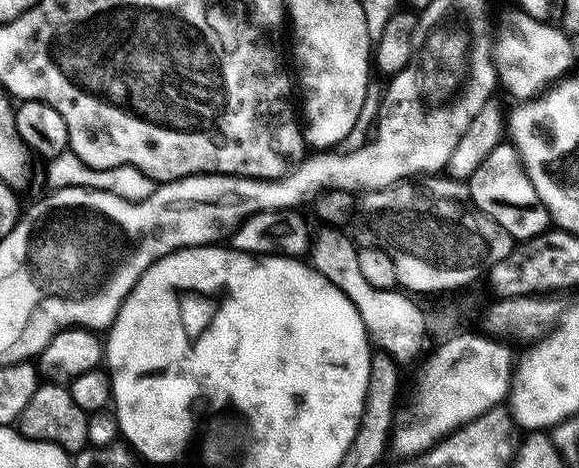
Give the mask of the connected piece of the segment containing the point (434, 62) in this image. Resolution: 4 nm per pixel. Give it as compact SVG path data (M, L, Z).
M432 27L428 31L427 44L420 43L417 51L407 67L402 68L401 71L396 72L394 76L390 77L389 83L391 84L387 88L387 93L384 94L383 100L383 113L379 116L379 125L375 128L375 141L372 144L363 144L360 148L355 148L352 152L347 152L342 156L339 150L319 150L314 154L315 156L308 155L300 164L293 169L288 176L282 176L276 180L258 180L257 178L249 178L248 176L186 176L180 180L169 180L160 183L156 187L153 195L147 200L126 200L125 198L117 197L113 203L108 204L108 211L111 212L112 216L119 216L119 212L123 212L123 220L127 220L127 228L131 228L131 232L135 232L135 236L147 236L147 232L151 232L151 228L147 228L147 224L151 224L151 220L155 220L155 228L159 228L159 220L163 220L163 224L171 224L171 228L167 228L167 236L163 236L163 240L159 240L159 244L163 244L163 256L167 256L171 252L171 244L179 244L183 248L200 248L203 244L214 244L218 245L219 240L222 238L230 237L231 233L238 228L241 222L248 220L253 214L258 212L264 212L265 210L282 210L284 208L298 209L299 203L302 200L307 202L314 201L315 197L320 192L328 191L332 188L340 188L343 192L349 192L352 194L358 193L358 188L362 190L374 190L377 188L387 188L391 184L397 184L400 182L410 181L418 172L439 172L442 173L447 167L450 155L453 154L453 150L457 148L457 142L461 141L461 136L469 128L470 122L476 117L477 112L481 110L492 99L491 95L497 92L497 81L495 68L487 68L487 63L491 60L491 45L492 40L477 40L474 37L467 36L464 32L457 32L453 34L453 38L447 36L447 32L439 32L436 28Z

